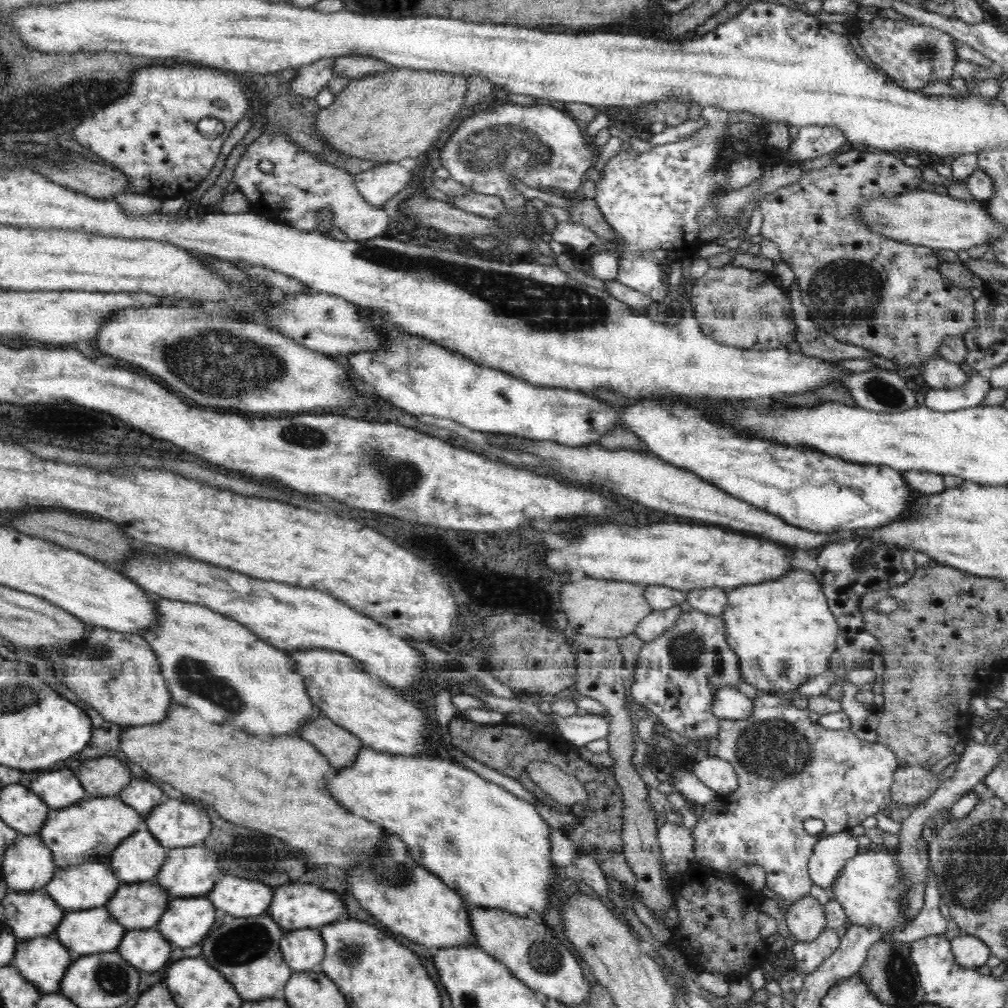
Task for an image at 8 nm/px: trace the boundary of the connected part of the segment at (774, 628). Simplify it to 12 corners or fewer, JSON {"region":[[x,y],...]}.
{"region":[[813,573],[732,588],[744,682],[792,697],[839,628]]}

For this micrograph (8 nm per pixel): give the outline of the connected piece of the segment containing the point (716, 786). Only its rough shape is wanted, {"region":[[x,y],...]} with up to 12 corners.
{"region":[[717,756],[694,766],[694,774],[718,794],[739,786],[735,768]]}

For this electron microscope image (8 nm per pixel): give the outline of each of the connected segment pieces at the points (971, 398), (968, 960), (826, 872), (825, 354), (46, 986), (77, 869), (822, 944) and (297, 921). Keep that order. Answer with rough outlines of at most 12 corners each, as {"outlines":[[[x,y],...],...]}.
{"outlines":[[[972,375],[952,389],[931,388],[925,405],[938,412],[978,406],[993,388]],[[970,934],[951,942],[952,963],[960,968],[986,965],[991,950]],[[856,836],[818,840],[808,868],[829,892],[846,860],[858,854]],[[796,280],[789,288],[800,352],[824,361],[874,356],[839,342],[808,316]],[[54,938],[16,948],[11,965],[39,991],[58,992],[70,952]],[[109,864],[58,869],[46,892],[62,908],[104,906],[122,884]],[[835,929],[792,946],[797,970],[814,972],[841,943]],[[312,884],[274,890],[267,914],[285,932],[336,923],[338,894]]]}

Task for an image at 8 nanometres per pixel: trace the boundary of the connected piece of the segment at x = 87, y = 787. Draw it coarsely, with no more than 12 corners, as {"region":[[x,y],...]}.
{"region":[[116,758],[86,760],[78,778],[88,796],[117,797],[130,768]]}

